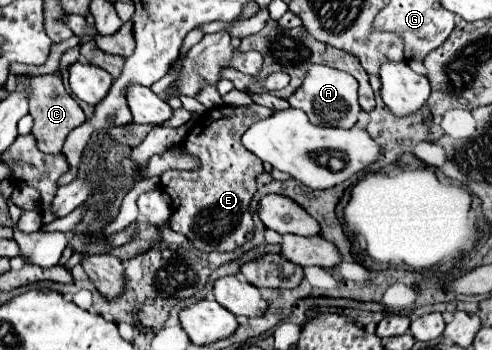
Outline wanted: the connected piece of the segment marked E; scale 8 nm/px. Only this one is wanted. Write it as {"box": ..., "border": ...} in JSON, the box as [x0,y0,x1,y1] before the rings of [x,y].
{"box":[161,104,273,252],"border":[[[257,104],[203,112],[181,142],[181,148],[199,160],[199,168],[169,170],[161,176],[161,188],[173,200],[171,228],[183,232],[203,252],[235,250],[253,236],[249,202],[257,192],[257,174],[263,172],[263,162],[241,144],[241,136],[249,124],[271,114],[273,110]]]}

